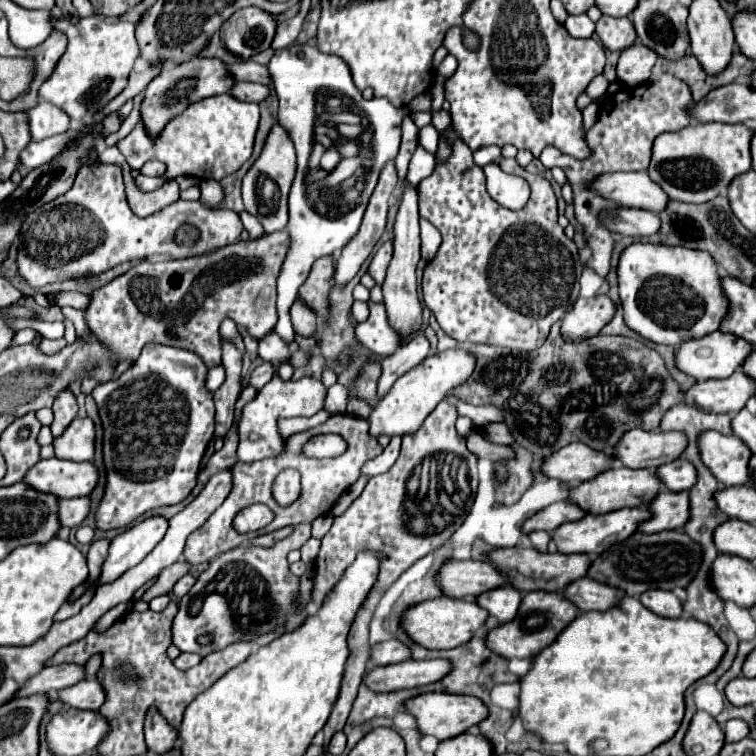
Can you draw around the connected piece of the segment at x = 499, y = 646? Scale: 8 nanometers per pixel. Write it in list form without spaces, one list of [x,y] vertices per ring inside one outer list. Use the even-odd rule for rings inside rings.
[[[529,592],[521,602],[515,620],[489,632],[487,646],[503,658],[533,658],[553,644],[559,632],[571,624],[577,614],[579,610],[575,610],[575,604],[571,604],[561,592]]]

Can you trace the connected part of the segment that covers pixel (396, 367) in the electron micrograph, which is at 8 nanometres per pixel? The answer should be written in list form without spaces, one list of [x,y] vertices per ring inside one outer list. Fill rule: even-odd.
[[[425,334],[415,336],[411,342],[403,344],[397,348],[395,354],[383,358],[383,374],[379,378],[379,388],[377,388],[377,396],[383,398],[389,388],[393,386],[393,382],[403,376],[405,372],[409,372],[411,368],[415,368],[421,360],[427,358],[427,354],[431,352],[429,348],[429,340]]]

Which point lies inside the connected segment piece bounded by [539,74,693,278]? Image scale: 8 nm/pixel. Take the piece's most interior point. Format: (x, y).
(621, 140)

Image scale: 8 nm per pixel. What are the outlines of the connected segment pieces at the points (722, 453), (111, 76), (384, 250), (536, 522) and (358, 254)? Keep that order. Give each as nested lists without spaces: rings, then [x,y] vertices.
[[[705,432],[699,436],[701,458],[723,486],[749,484],[749,460],[753,452],[737,436]]]
[[[53,8],[53,26],[67,34],[69,46],[51,78],[39,88],[39,98],[65,110],[73,126],[81,126],[85,118],[89,122],[95,112],[99,112],[127,86],[129,72],[139,56],[135,26],[131,22],[107,20],[101,16],[81,18],[79,24],[71,24],[61,16],[59,8]]]
[[[385,242],[379,246],[379,250],[375,252],[371,264],[369,264],[369,274],[373,276],[373,280],[381,286],[383,280],[385,280],[385,272],[387,272],[387,266],[391,262],[391,256],[393,256],[393,244],[391,242]]]
[[[563,500],[563,502],[555,502],[543,510],[539,510],[535,516],[531,516],[529,520],[523,522],[523,532],[529,534],[531,530],[547,530],[553,532],[555,528],[559,528],[565,522],[575,522],[579,518],[583,518],[587,514],[587,510],[579,508],[575,502]]]
[[[387,162],[387,166],[383,168],[383,172],[381,172],[381,176],[379,176],[379,184],[377,184],[377,188],[375,188],[375,192],[373,192],[373,196],[371,196],[371,200],[369,200],[369,206],[367,206],[367,210],[365,210],[365,216],[363,216],[363,222],[361,222],[359,232],[357,232],[355,238],[347,244],[347,248],[343,248],[343,252],[339,254],[339,258],[337,258],[337,262],[335,262],[335,274],[333,274],[333,284],[335,284],[335,286],[343,288],[349,280],[353,280],[353,278],[357,276],[359,268],[363,266],[363,262],[365,262],[365,260],[369,258],[369,254],[373,252],[375,244],[379,242],[381,234],[385,232],[389,198],[391,198],[391,194],[393,194],[393,190],[395,190],[397,184],[399,184],[399,178],[397,178],[397,172],[395,172],[395,164],[393,164],[393,162]]]

